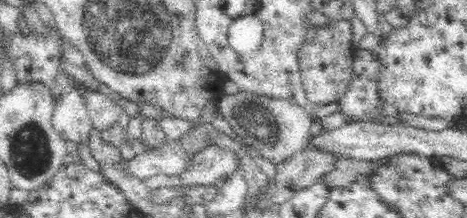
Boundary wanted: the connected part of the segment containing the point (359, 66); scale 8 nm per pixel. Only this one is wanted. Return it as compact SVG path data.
M357 50L355 56L352 83L344 97L338 101L341 107L340 111L346 115L348 121L371 119L373 113L380 113L378 102L380 97L376 77L378 63L376 63L376 56L373 55L372 50Z

